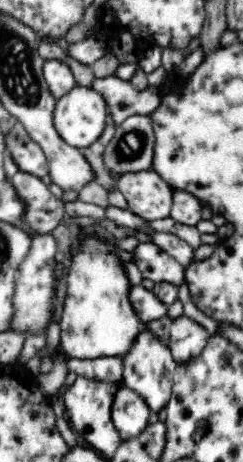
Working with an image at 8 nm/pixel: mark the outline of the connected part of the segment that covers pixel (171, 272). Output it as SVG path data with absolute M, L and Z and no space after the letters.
M139 241L129 253L132 261L139 268L141 277L151 279L154 284L171 283L178 291L179 287L185 283L184 265L153 242Z

